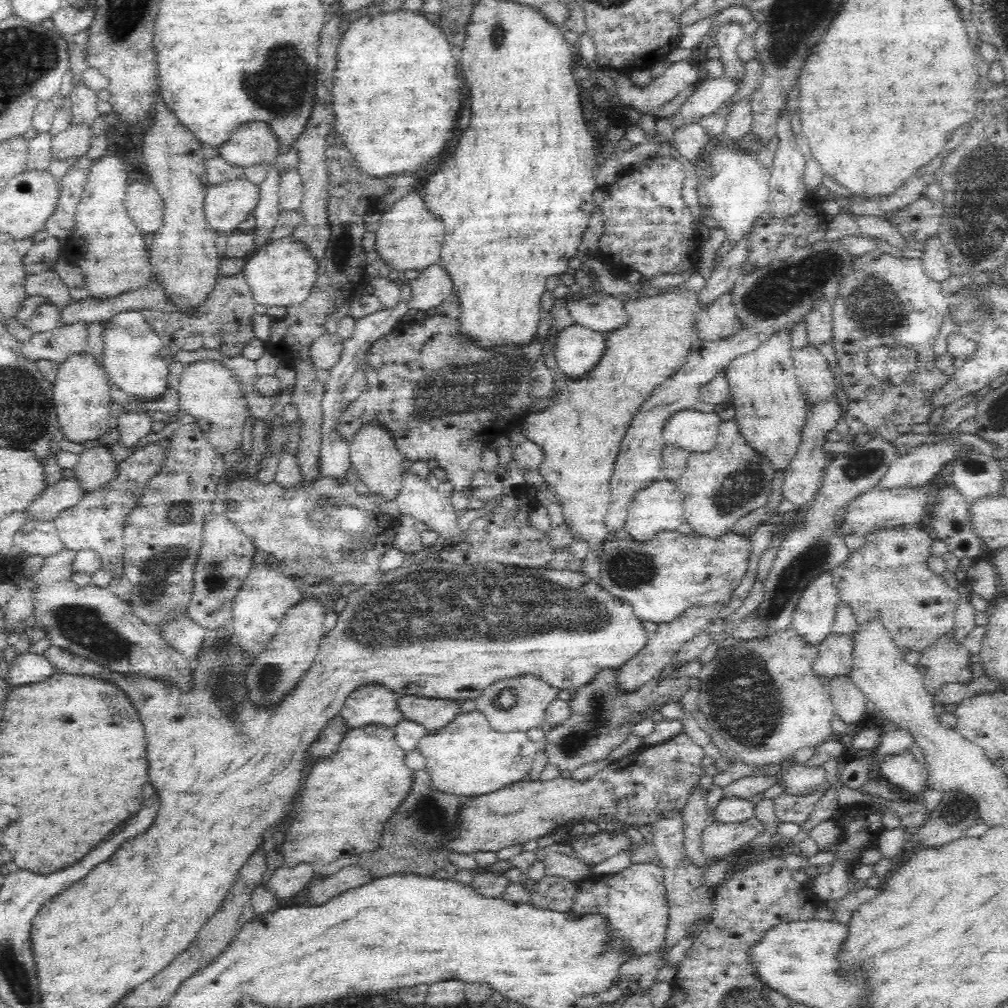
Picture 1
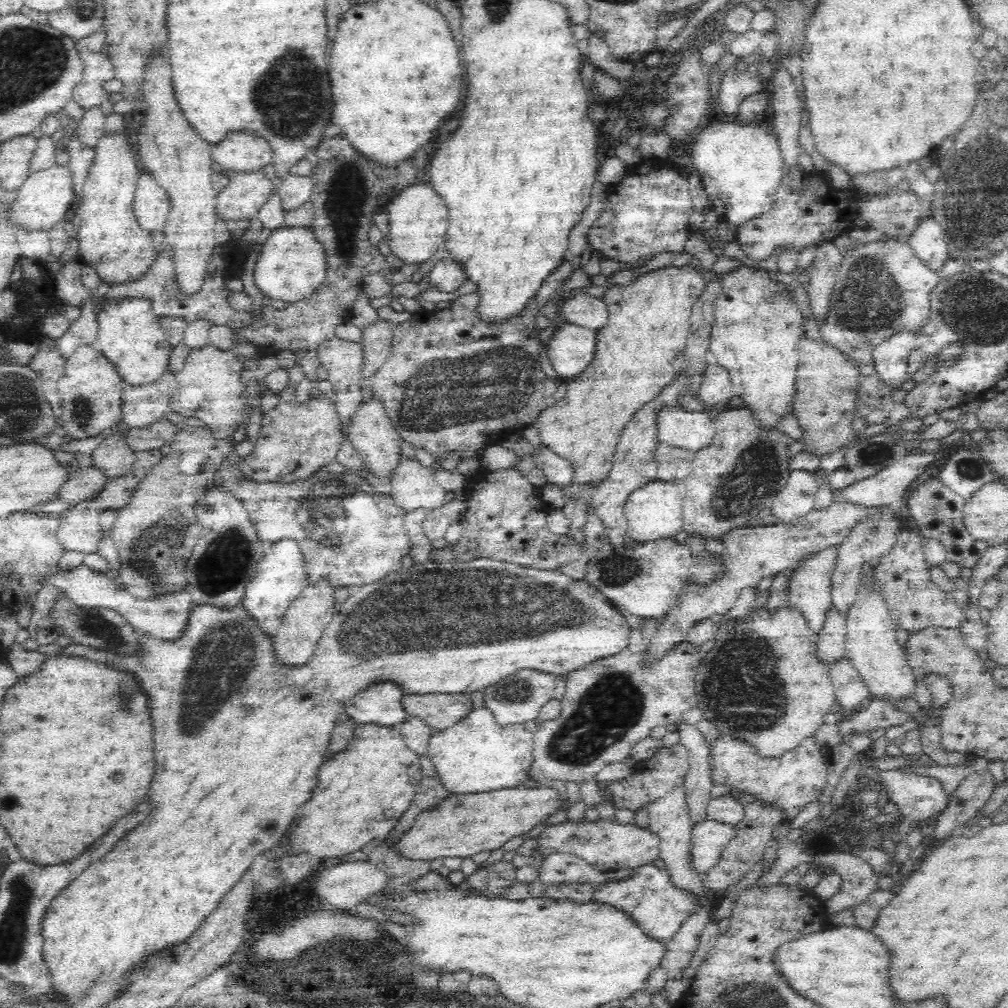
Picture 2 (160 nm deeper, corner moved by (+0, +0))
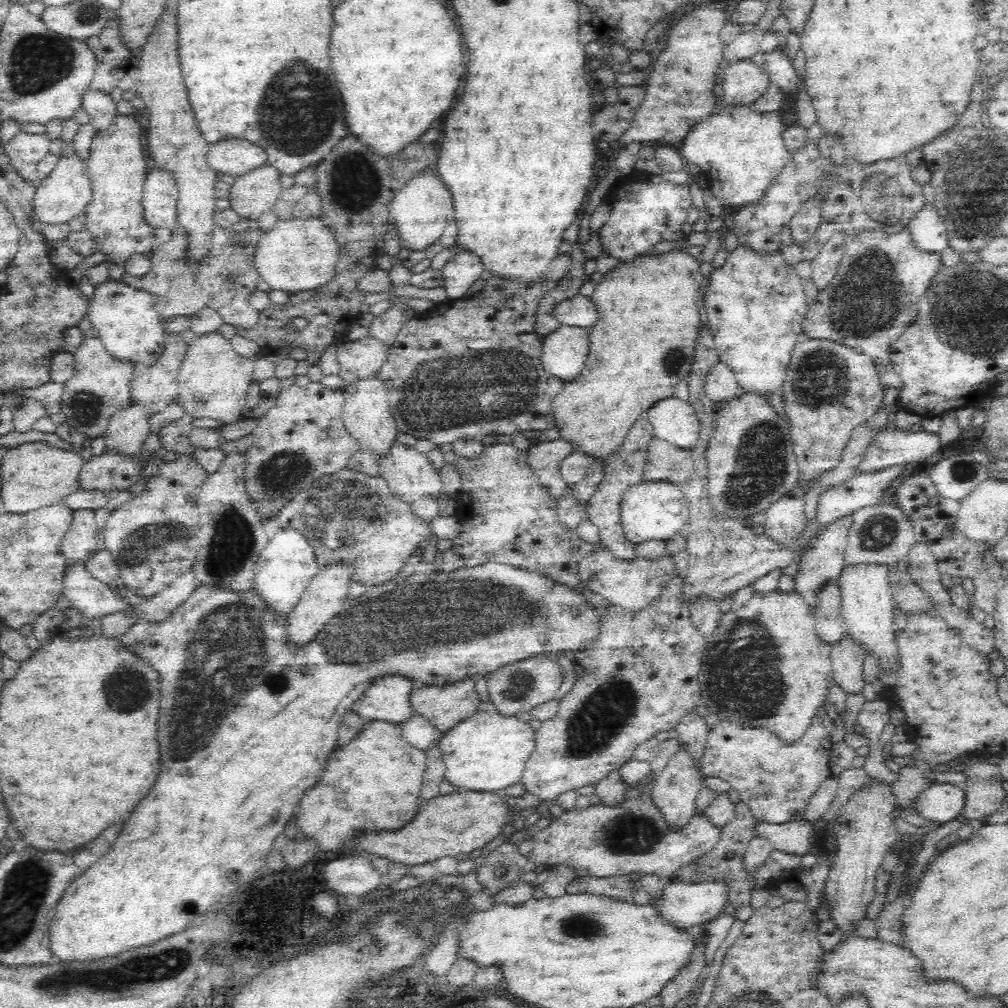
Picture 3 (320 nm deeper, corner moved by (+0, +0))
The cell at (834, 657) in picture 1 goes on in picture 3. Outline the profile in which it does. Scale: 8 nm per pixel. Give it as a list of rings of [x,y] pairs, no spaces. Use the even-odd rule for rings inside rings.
[[[828,581],[820,592],[820,602],[814,608],[815,631],[828,646],[847,638],[847,628],[841,613],[841,594],[836,581]]]

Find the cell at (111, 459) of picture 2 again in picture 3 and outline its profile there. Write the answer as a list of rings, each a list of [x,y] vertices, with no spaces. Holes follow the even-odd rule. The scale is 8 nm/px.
[[[131,405],[126,410],[116,412],[105,431],[104,453],[116,453],[128,459],[138,457],[148,437],[148,421],[145,412],[137,406]]]

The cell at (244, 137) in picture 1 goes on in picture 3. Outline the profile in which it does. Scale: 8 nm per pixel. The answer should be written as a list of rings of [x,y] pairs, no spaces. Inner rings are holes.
[[[222,139],[211,143],[207,161],[218,174],[237,176],[266,165],[268,152],[250,140]]]

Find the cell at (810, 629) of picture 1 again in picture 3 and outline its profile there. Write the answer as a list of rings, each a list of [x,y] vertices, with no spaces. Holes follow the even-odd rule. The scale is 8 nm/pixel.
[[[852,515],[844,516],[834,520],[829,525],[826,525],[816,532],[814,544],[812,548],[802,556],[796,574],[794,574],[794,590],[802,600],[808,604],[813,613],[814,608],[820,602],[820,592],[824,590],[824,586],[828,581],[838,581],[841,576],[841,571],[844,568],[843,554],[847,545],[850,525],[853,523]]]

